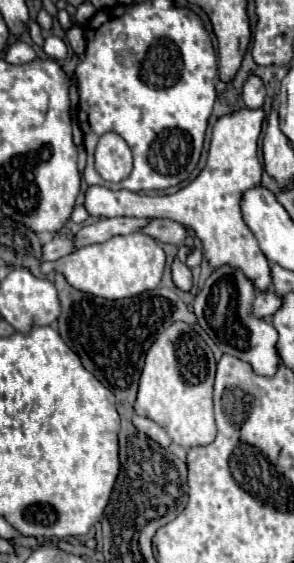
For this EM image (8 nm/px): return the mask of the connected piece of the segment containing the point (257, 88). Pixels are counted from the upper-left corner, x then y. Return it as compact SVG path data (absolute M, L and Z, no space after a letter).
M250 73L248 79L246 79L246 83L244 83L244 87L242 87L242 99L244 99L246 107L250 107L250 109L262 107L264 97L266 97L264 81L262 81L258 75Z

